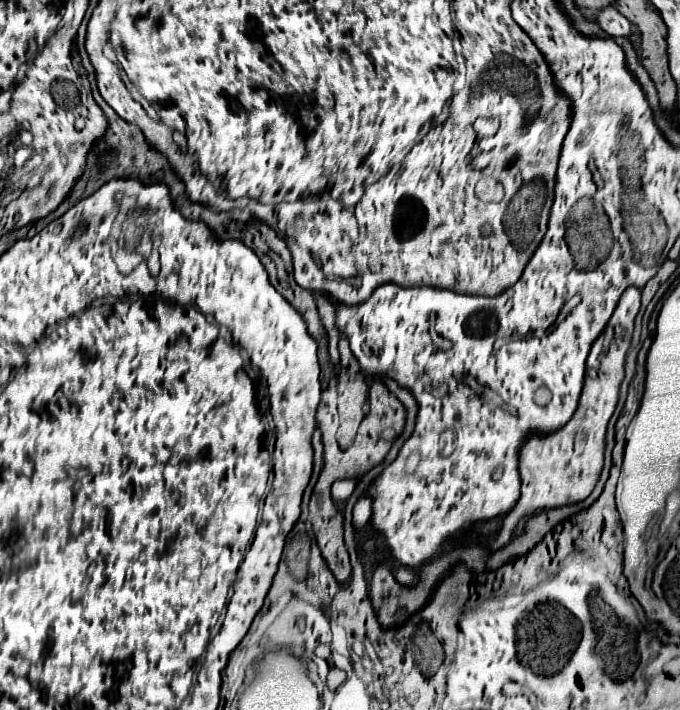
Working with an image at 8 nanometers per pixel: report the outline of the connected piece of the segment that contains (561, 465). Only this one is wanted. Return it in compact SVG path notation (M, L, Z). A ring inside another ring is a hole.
M629 287L621 295L605 331L593 343L593 351L587 357L585 387L581 393L581 403L573 419L565 425L565 429L545 439L529 439L529 443L525 443L525 447L521 449L521 465L519 465L521 499L519 499L519 505L513 509L513 513L507 515L501 527L515 531L519 521L525 517L531 517L535 511L555 509L555 507L585 501L595 489L601 477L603 461L605 461L607 425L619 401L619 397L613 397L613 391L621 391L621 383L625 377L625 355L631 343L633 321L639 311L639 305L641 305L641 291L635 287Z

